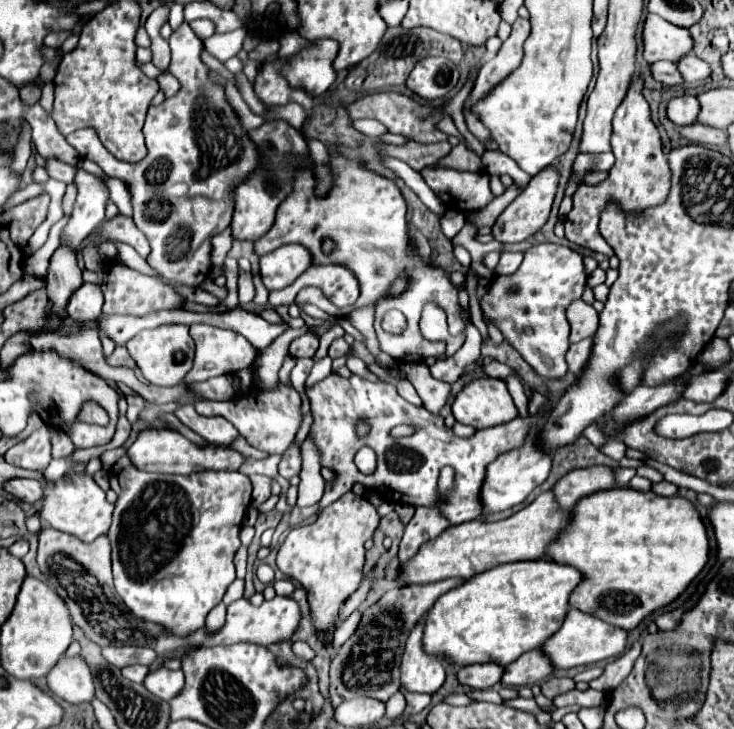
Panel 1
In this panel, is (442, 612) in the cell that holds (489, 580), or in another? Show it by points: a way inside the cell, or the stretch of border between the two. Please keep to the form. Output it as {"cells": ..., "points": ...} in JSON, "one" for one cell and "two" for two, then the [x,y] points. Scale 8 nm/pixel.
{"cells":"one","points":[[472,589],[446,606]]}

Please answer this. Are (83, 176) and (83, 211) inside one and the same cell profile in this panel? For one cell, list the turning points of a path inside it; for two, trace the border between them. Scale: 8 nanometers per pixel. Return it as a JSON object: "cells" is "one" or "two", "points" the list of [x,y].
{"cells":"one","points":[[87,208]]}

